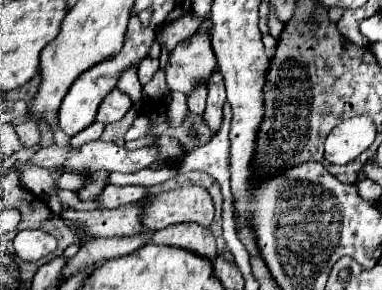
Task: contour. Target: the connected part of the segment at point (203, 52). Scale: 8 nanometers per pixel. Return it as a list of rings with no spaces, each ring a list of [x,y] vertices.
[[[197,31],[171,51],[165,73],[169,89],[187,95],[199,81],[209,79],[215,69],[217,59],[211,49],[209,33]]]

